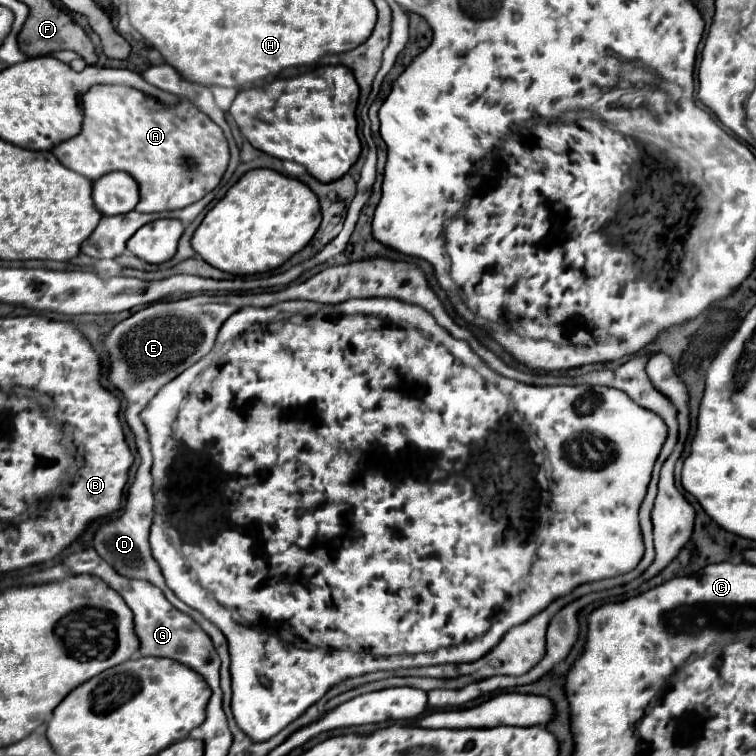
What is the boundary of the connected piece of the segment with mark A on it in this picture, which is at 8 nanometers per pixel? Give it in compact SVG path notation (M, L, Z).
M97 84L83 94L83 114L85 120L81 132L75 138L55 146L51 152L65 168L89 178L91 182L99 180L109 172L131 174L137 180L141 194L141 200L135 206L137 212L163 212L185 208L211 192L227 170L229 146L223 130L189 100L181 100L177 106L167 108L165 104L157 102L137 88Z

